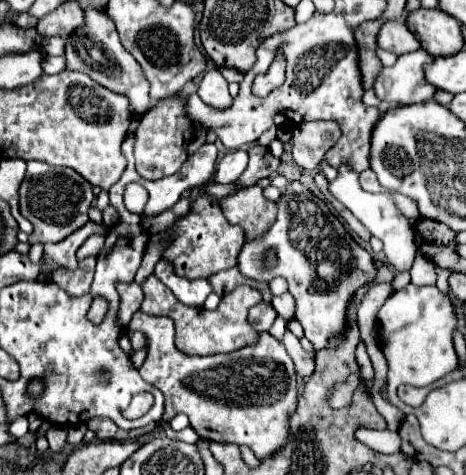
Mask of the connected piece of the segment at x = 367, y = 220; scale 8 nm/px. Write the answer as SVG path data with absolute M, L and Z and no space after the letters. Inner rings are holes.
M343 162L337 168L337 178L329 182L329 192L345 206L349 208L357 220L375 236L383 242L385 246L385 256L398 272L409 271L413 265L417 246L415 246L415 238L413 238L413 228L409 224L409 220L397 210L397 206L393 204L393 200L389 196L381 196L381 194L369 194L359 186L359 174L351 168L351 164Z

